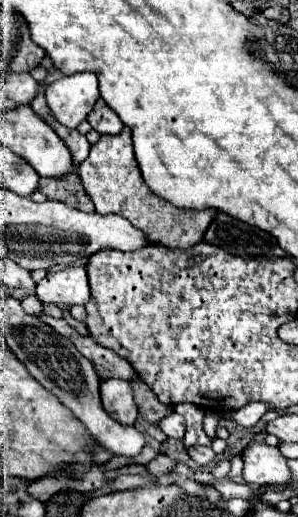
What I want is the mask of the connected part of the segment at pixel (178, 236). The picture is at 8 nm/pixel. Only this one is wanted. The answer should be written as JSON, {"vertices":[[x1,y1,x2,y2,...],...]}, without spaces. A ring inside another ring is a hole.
{"vertices":[[123,126,121,134,101,134,101,138,91,146,89,156,79,164,79,176,87,194,91,196,95,210,99,214,121,214,131,220,133,226,139,226,147,238,155,244,163,244,169,248,189,250,197,242,203,240,203,234,217,210,185,210,177,208,157,194,153,194,141,178,137,160,133,156,131,146,131,130]]}

